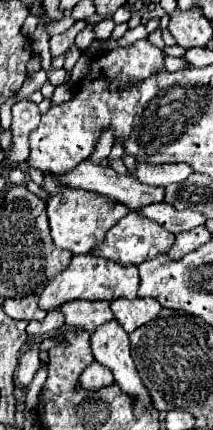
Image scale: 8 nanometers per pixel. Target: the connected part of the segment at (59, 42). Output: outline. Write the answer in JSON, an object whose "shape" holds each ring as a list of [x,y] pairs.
{"shape":[[[79,20],[79,22],[75,22],[75,26],[71,28],[71,30],[67,30],[65,34],[59,34],[59,36],[51,36],[51,58],[57,58],[57,56],[61,56],[61,54],[65,54],[67,52],[67,48],[75,42],[75,36],[79,34],[79,30],[83,30],[85,28],[85,24],[87,22],[83,22],[83,20]]]}

